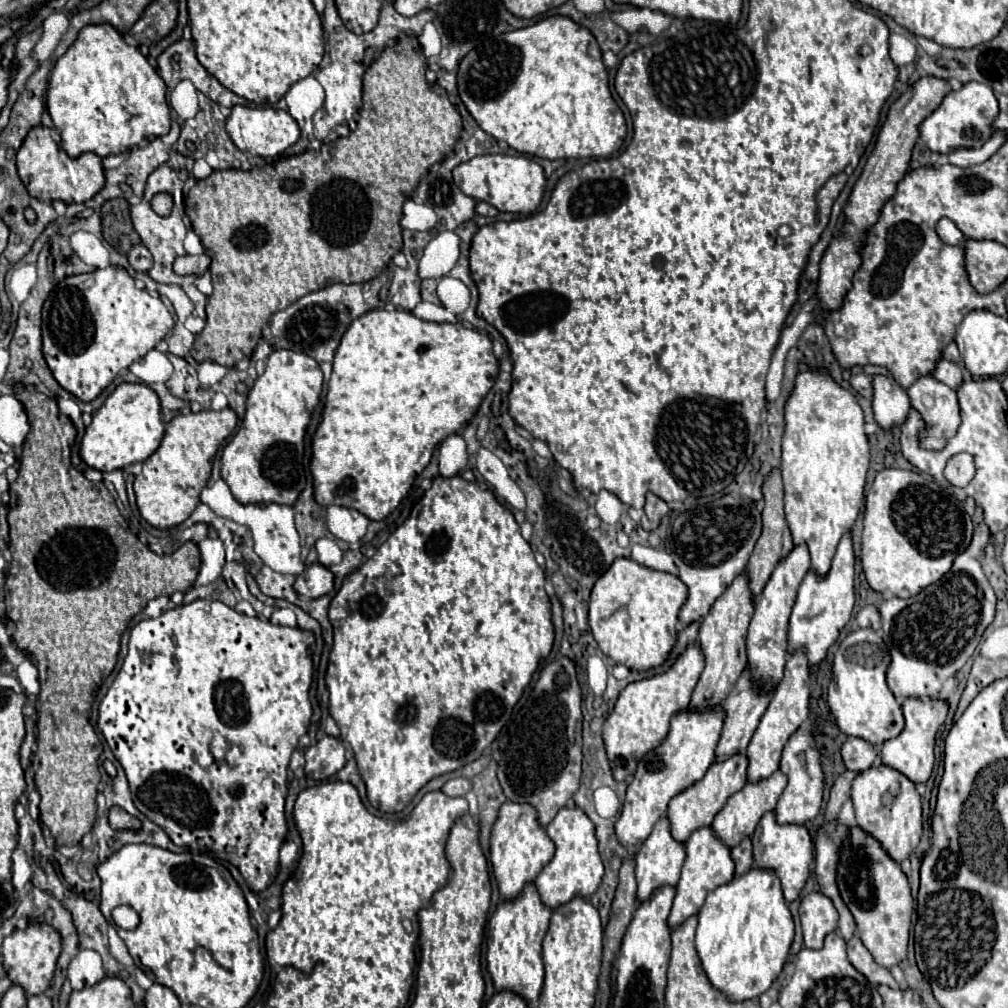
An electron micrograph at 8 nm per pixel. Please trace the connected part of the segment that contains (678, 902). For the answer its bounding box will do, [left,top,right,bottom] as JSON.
[668,826,734,928]

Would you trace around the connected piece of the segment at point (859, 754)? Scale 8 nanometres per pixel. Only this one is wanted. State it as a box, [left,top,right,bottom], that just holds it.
[842,738,874,772]

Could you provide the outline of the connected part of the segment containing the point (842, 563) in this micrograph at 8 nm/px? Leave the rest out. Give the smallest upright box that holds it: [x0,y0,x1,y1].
[790,534,854,668]

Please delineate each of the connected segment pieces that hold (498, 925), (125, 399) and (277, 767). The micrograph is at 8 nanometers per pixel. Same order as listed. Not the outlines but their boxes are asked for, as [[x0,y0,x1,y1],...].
[[486,882,552,1004],[80,382,164,472],[98,600,314,892]]

